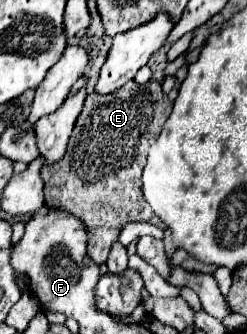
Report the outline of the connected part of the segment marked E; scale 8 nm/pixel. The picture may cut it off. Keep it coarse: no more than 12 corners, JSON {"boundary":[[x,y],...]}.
{"boundary":[[158,80],[92,92],[46,204],[106,262],[124,222],[166,228],[140,176],[172,102]]}

